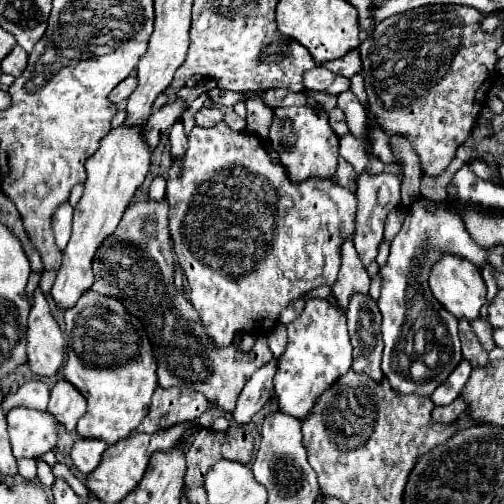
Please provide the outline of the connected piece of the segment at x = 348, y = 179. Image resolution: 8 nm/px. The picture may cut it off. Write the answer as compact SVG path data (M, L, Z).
M340 158L338 160L338 170L336 170L336 182L340 182L344 188L354 192L356 190L356 180L358 180L358 176L356 176L354 168L344 158Z

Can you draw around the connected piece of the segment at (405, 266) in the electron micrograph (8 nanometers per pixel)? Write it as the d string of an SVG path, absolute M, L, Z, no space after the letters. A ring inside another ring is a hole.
M416 200L406 212L402 230L390 244L386 266L380 268L382 288L378 308L382 314L380 330L384 340L382 372L394 392L430 396L462 360L458 320L444 312L442 304L436 302L428 288L430 268L444 254L460 254L480 268L486 266L486 248L470 238L460 212L448 208L444 202L436 212L426 212L422 200Z

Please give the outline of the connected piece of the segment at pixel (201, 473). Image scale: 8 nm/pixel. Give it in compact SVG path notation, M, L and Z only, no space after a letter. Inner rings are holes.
M204 428L196 434L194 444L186 452L188 486L202 486L206 472L222 458L234 460L240 464L248 464L252 458L254 438L244 428L228 428L226 432L216 432L212 428Z

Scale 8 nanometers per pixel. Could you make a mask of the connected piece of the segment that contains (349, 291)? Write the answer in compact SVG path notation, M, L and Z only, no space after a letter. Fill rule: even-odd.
M352 238L344 242L342 246L342 266L338 272L338 280L332 286L332 296L338 302L340 310L348 308L348 300L352 294L368 294L370 278L366 274L366 268L362 266Z

